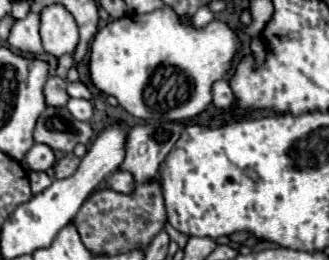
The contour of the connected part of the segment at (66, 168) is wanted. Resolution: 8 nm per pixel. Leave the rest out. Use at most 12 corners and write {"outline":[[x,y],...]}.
{"outline":[[66,154],[56,162],[54,178],[68,178],[80,164],[80,158]]}

